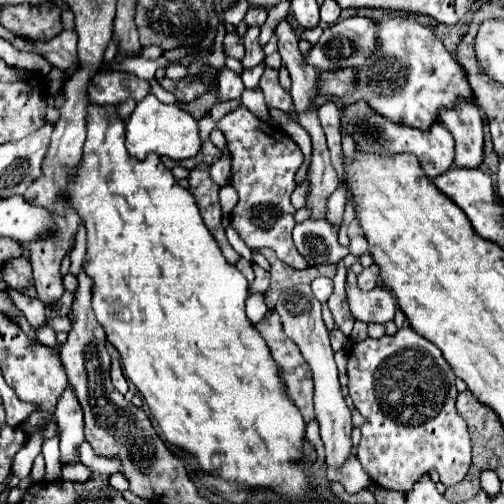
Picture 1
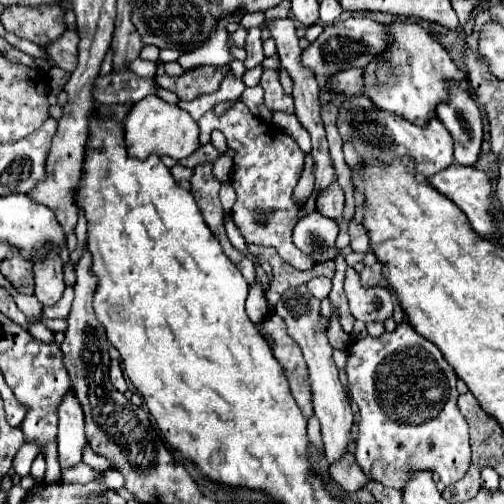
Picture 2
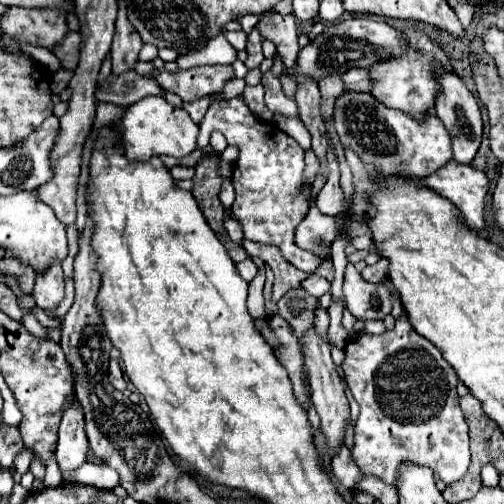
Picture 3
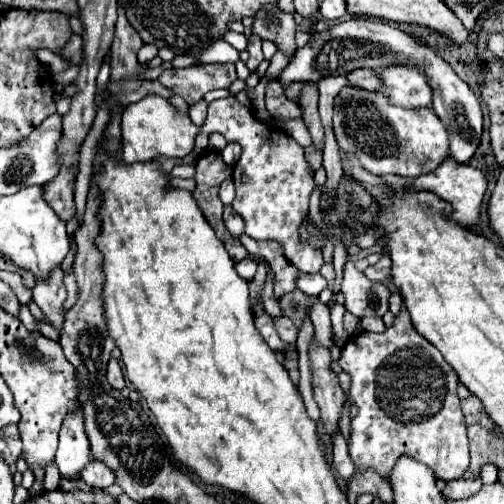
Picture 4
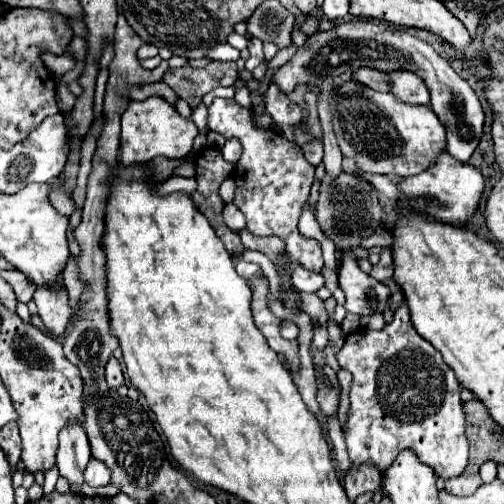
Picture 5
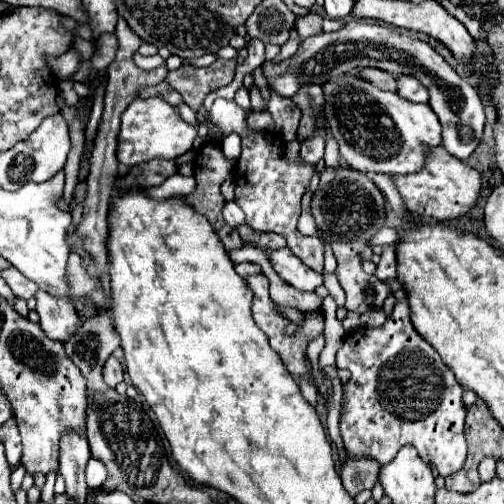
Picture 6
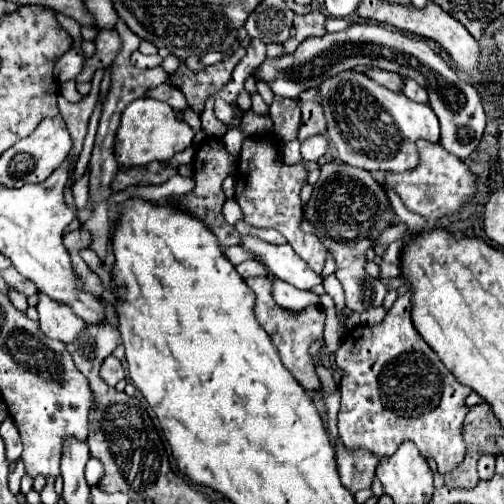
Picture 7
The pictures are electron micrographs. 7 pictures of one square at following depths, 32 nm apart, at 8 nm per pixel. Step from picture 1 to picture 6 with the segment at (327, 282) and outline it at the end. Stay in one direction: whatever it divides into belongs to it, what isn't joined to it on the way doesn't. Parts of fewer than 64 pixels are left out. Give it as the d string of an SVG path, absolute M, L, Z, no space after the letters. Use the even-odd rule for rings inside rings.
M288 248L274 250L268 254L268 258L278 276L290 286L304 292L314 292L318 286L322 286L322 274L316 274L306 264L300 264L300 260L296 260L296 256L288 252Z

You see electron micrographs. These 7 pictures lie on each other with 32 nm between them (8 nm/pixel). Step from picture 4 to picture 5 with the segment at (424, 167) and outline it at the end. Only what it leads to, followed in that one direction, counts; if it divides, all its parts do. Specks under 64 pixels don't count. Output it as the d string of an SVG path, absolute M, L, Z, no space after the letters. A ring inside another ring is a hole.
M348 80L340 86L332 96L332 122L338 138L338 146L344 158L356 162L358 168L372 174L396 174L396 176L414 176L436 164L438 156L446 150L446 130L440 124L438 116L428 106L406 106L394 100L388 92L378 92L372 88L364 88L354 80Z

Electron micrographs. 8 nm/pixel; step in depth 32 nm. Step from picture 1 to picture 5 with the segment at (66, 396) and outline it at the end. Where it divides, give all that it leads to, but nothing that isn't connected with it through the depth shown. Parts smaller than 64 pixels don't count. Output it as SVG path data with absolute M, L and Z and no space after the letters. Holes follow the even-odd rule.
M68 422L60 432L60 446L56 452L56 466L60 470L60 476L64 476L72 490L80 492L80 486L84 484L82 472L86 464L90 462L90 444L86 438L86 432L78 422Z

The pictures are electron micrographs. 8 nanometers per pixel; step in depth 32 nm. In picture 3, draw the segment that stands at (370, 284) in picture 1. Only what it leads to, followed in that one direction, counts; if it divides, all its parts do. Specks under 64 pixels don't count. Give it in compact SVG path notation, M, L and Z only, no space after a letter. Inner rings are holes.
M378 260L374 266L366 266L364 270L362 270L362 278L366 280L366 282L380 282L380 280L384 280L386 278L386 270L388 270L388 260Z

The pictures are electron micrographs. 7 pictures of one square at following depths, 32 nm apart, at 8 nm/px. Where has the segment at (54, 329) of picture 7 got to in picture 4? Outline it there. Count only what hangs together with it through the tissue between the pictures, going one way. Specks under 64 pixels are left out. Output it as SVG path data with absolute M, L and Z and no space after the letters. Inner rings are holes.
M58 266L52 270L52 274L46 280L36 282L32 290L32 300L46 314L48 324L52 324L58 330L62 328L64 316L66 316L66 310L62 310L62 304L66 300L66 288L64 288L62 278L64 278L64 272Z

